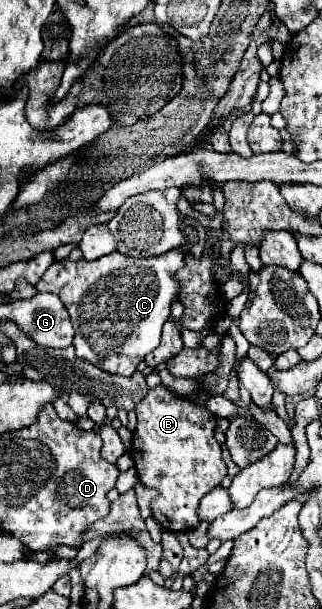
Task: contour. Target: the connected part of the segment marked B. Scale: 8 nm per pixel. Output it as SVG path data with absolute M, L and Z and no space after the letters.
M166 385L150 389L136 405L136 413L138 425L134 429L132 457L136 457L140 483L158 491L152 499L152 517L166 531L194 529L200 523L196 503L226 477L220 443L214 439L218 419L204 405L176 395Z

